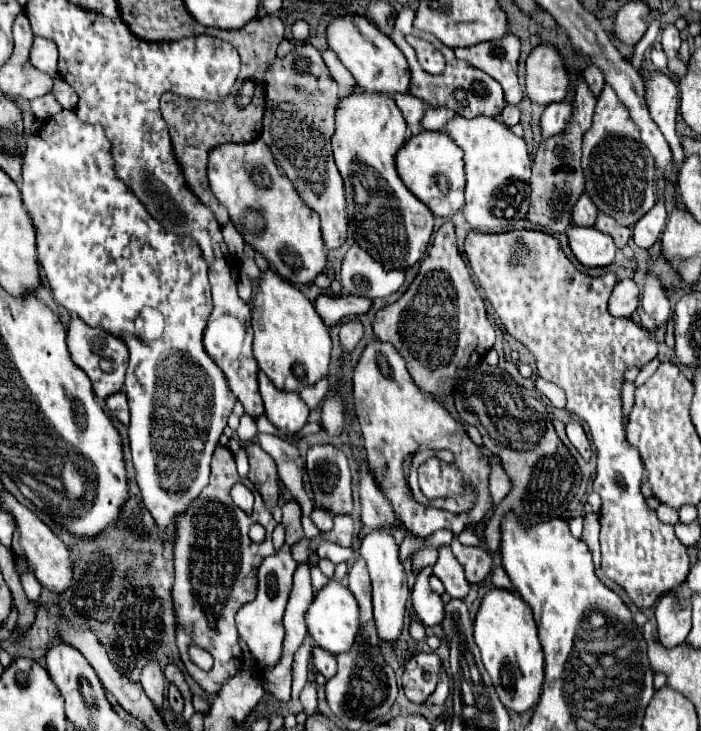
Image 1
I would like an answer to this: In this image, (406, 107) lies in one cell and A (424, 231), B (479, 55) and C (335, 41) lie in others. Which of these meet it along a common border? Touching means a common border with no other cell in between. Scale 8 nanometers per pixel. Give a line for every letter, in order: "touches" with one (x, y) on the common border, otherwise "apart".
A: touches (400, 110)
B: apart
C: touches (399, 92)

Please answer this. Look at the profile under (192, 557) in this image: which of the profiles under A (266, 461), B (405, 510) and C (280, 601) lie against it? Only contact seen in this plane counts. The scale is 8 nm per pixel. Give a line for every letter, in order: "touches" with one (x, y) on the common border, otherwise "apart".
A: touches (263, 499)
B: apart
C: touches (235, 615)

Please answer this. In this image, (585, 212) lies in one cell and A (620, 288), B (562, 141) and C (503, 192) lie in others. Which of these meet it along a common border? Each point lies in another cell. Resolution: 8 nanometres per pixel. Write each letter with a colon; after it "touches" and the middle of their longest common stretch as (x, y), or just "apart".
A: apart
B: touches (572, 208)
C: apart

